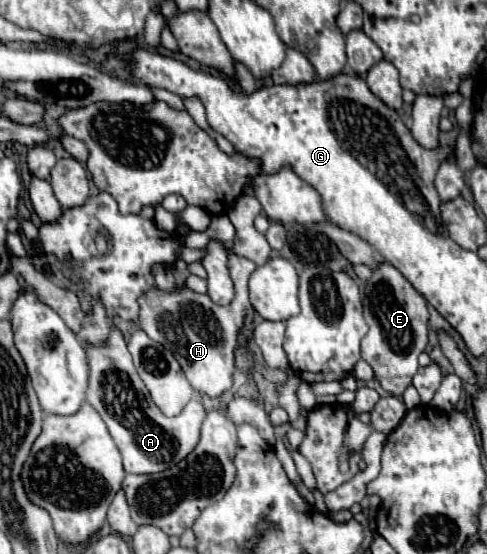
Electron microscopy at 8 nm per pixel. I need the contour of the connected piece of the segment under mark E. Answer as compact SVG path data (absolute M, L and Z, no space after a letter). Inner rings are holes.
M379 262L365 284L363 314L369 332L361 342L361 358L373 368L375 378L391 396L403 396L415 372L419 370L419 354L429 344L429 310L425 298L411 286L407 278L389 262Z

